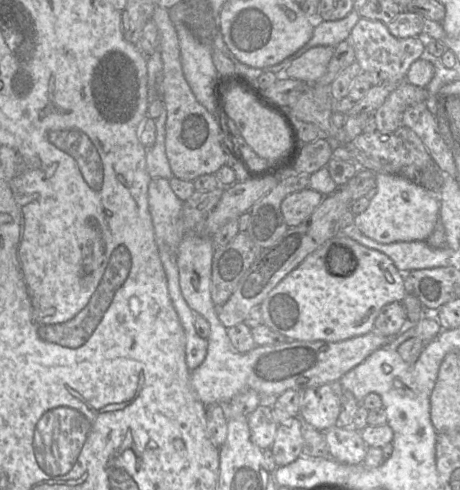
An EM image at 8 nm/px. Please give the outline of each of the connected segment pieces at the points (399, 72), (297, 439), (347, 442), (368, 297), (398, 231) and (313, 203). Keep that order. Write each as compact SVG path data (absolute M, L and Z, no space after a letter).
M360 18L353 27L348 42L354 49L355 58L360 65L363 73L370 76L372 86L381 84L401 84L406 81L406 75L410 66L419 58L424 57L426 50L426 40L421 37L397 38L393 36L387 28L387 25L379 20Z
M299 416L278 425L271 446L277 466L285 466L302 455L304 426Z
M335 425L324 430L328 447L328 456L346 464L362 464L368 445L361 437L360 431L352 427Z
M340 233L330 238L310 253L295 269L286 275L260 304L263 324L292 340L339 342L353 337L365 335L373 331L374 322L381 309L393 302L402 302L406 295L404 273L400 272L393 261L384 253L363 246L357 241Z
M376 173L376 184L377 193L368 208L354 219L354 225L361 233L382 244L426 241L439 221L437 195L403 176L389 173Z
M307 187L287 195L281 203L281 212L286 224L297 226L308 218L320 205L324 195Z

